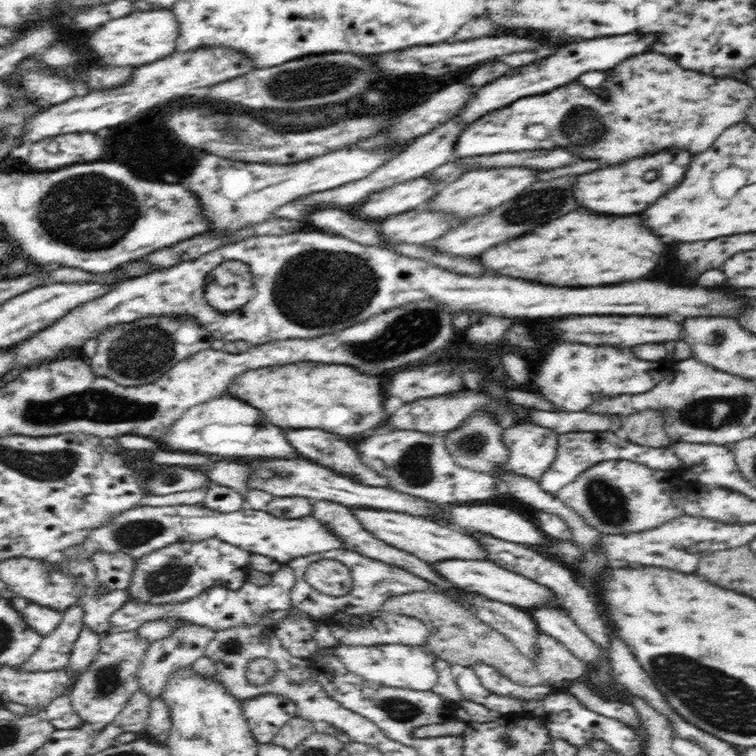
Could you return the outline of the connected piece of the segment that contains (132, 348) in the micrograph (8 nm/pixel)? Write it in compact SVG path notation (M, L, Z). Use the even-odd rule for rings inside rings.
M144 318L126 326L113 327L100 334L98 350L96 356L90 360L90 366L96 376L112 379L122 386L140 386L158 380L169 371L168 368L172 368L180 360L204 348L210 348L212 340L212 334L208 334L206 328L200 328L192 318Z

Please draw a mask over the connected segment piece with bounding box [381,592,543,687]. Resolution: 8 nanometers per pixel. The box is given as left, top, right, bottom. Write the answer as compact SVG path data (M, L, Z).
M408 592L406 596L404 594L392 596L382 604L381 610L397 615L404 614L404 616L411 616L424 622L430 632L434 634L426 641L426 646L450 665L470 667L477 663L483 663L493 666L498 673L504 674L504 677L508 677L514 683L524 684L528 687L543 684L540 673L536 671L536 665L526 655L520 653L506 636L500 634L476 616L472 616L472 612L458 606L456 602L446 598L444 594Z

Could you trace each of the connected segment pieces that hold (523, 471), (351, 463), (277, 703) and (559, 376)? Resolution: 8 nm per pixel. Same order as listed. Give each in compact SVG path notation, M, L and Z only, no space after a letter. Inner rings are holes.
M528 422L505 426L501 440L508 447L506 472L538 480L556 460L558 435Z
M302 428L302 430L286 430L284 432L288 442L306 458L328 466L330 470L344 474L348 478L354 478L360 484L368 484L368 486L378 486L382 488L390 487L388 480L384 476L374 474L370 468L366 468L360 458L358 452L348 446L348 442L338 440L336 434L318 430L318 428Z
M274 694L256 696L242 702L243 713L258 744L273 742L276 734L296 716L294 701Z
M562 342L550 350L538 368L536 386L558 411L580 412L596 400L596 396L640 394L652 390L660 378L656 362L644 362L632 354L630 348L610 346L582 346Z

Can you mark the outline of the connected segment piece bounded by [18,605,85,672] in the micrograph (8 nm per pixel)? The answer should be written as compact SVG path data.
M73 605L64 610L62 622L42 637L36 652L18 670L21 672L54 672L65 669L69 662L73 644L78 638L85 612L81 606Z

